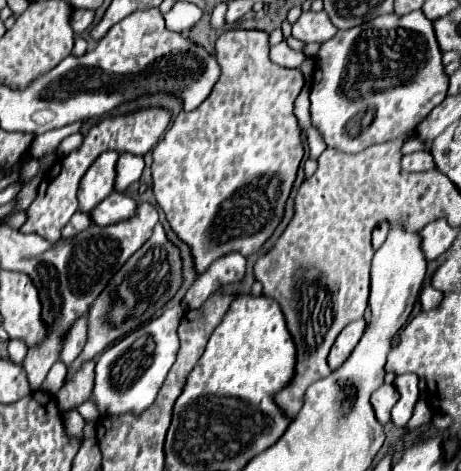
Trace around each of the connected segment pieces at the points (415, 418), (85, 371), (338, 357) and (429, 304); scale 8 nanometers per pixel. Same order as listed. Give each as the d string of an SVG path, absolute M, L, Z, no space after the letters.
M420 398L415 405L413 415L406 425L406 428L412 432L420 426L430 422L432 420L432 415L433 412L429 403Z
M95 360L85 362L65 384L63 388L55 394L57 404L61 412L67 412L71 408L77 408L79 402L85 402L91 398L93 392L93 376L95 376Z
M361 318L361 320L351 322L345 330L341 330L341 334L337 336L337 340L329 352L329 368L331 370L337 370L349 358L349 354L353 352L357 342L361 340L365 326L367 326L367 322Z
M427 286L427 288L423 288L419 300L421 300L423 310L435 310L435 308L439 308L439 304L443 300L443 292L435 290L433 286Z

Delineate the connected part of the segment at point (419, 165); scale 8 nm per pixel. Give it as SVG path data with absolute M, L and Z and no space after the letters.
M415 152L415 154L407 154L401 160L401 168L407 172L425 172L425 170L433 170L433 156L431 152Z

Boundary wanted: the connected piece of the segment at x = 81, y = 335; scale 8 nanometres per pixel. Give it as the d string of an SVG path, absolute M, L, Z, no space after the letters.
M79 318L77 326L69 332L69 338L65 340L65 348L61 350L61 362L69 368L71 362L81 354L85 342L87 342L87 318Z

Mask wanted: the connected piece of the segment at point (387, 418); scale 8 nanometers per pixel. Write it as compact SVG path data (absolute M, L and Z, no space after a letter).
M383 384L377 392L373 392L371 396L371 404L375 408L375 416L381 424L389 424L391 422L391 408L395 406L395 402L399 400L399 392L393 384Z

